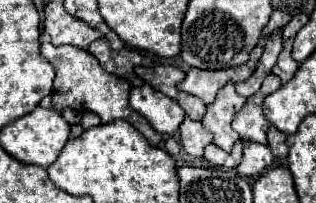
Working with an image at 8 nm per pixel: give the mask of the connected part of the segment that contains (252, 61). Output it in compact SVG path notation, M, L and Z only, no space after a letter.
M255 47L249 55L249 61L243 63L241 67L231 67L231 69L221 69L221 71L189 69L187 77L177 87L179 87L179 91L185 91L185 93L191 93L191 95L199 97L203 103L213 103L217 91L225 83L229 83L229 81L237 83L237 81L245 81L245 79L251 77L261 53L263 53L263 49Z

